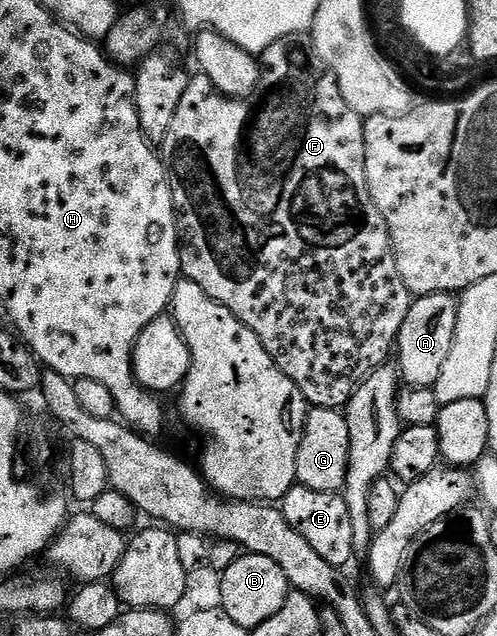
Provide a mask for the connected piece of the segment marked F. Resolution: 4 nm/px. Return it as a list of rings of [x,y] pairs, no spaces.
[[[302,35],[285,37],[276,43],[272,43],[261,53],[260,64],[262,74],[256,83],[252,99],[250,97],[226,97],[214,86],[212,79],[201,75],[191,76],[188,87],[180,99],[180,107],[176,107],[176,116],[172,118],[172,127],[168,127],[168,135],[160,142],[160,156],[162,162],[166,164],[166,174],[172,187],[174,210],[178,212],[178,236],[182,250],[182,277],[196,283],[196,287],[200,287],[200,291],[204,291],[204,295],[208,295],[216,303],[228,307],[228,311],[232,311],[232,315],[236,315],[236,319],[240,319],[240,323],[244,323],[244,327],[248,327],[261,339],[262,346],[266,348],[268,355],[274,358],[276,367],[280,367],[280,371],[284,375],[288,375],[288,379],[292,379],[292,383],[296,383],[296,387],[302,393],[302,398],[306,400],[307,406],[316,409],[342,409],[350,402],[350,396],[357,389],[360,378],[368,376],[369,373],[374,372],[376,369],[383,368],[389,362],[386,361],[389,357],[391,360],[392,350],[398,344],[400,327],[404,327],[404,319],[408,316],[410,310],[412,295],[408,291],[408,287],[404,287],[404,279],[400,279],[400,271],[396,271],[394,248],[390,242],[390,228],[384,223],[384,215],[380,215],[376,203],[372,203],[372,195],[368,191],[368,179],[364,171],[364,118],[356,111],[352,111],[352,107],[348,107],[348,103],[344,103],[344,95],[340,95],[340,87],[336,83],[334,72],[314,52],[313,44]]]

